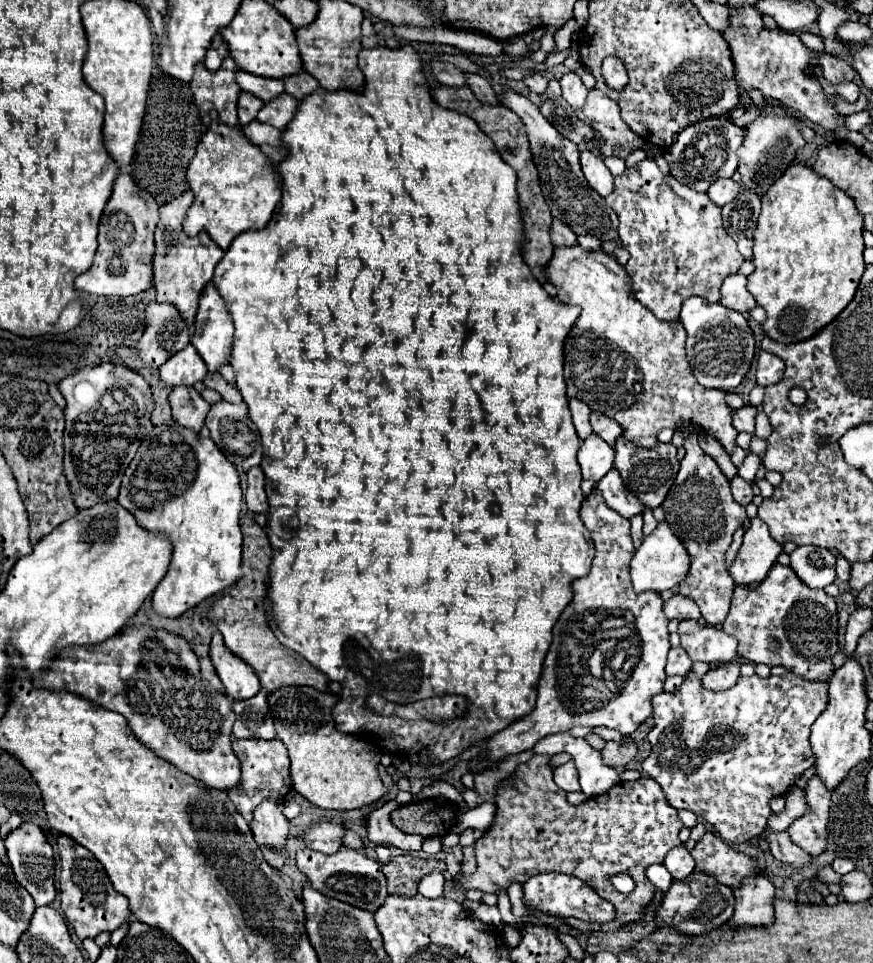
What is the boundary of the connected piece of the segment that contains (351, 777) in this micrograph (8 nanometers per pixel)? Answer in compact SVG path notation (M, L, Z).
M310 686L280 688L268 696L268 702L276 720L276 736L288 748L292 762L292 788L308 802L326 810L354 810L368 806L390 792L392 782L380 768L382 752L358 736L336 730L332 720L332 708L338 702L336 694L320 692Z

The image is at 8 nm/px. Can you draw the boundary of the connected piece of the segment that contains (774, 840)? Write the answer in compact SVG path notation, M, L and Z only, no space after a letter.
M764 830L762 834L750 838L746 844L758 848L762 840L768 842L770 852L776 856L776 860L782 860L782 862L792 864L792 866L802 866L802 864L810 862L810 856L790 840L788 832L776 832L776 830L768 832L768 830Z

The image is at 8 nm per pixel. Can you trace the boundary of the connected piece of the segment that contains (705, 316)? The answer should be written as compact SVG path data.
M692 296L682 306L680 322L688 332L686 358L698 382L706 388L734 390L742 382L754 360L754 334L744 314L728 310L720 302L710 304L700 296Z

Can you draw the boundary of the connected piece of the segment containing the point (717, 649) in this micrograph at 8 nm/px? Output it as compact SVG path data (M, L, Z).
M684 620L678 626L682 648L692 656L692 660L708 664L726 664L740 660L738 642L724 630L706 626L698 620Z

